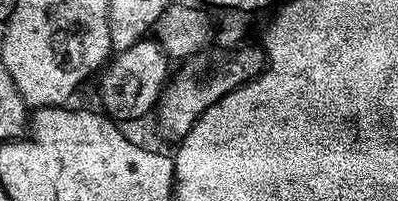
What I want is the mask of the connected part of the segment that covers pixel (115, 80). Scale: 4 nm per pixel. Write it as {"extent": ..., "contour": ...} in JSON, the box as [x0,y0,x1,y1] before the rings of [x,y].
{"extent":[101,39,169,122],"contour":[[[151,39],[138,40],[133,46],[122,49],[106,67],[105,73],[107,72],[107,74],[103,80],[103,105],[101,108],[116,122],[139,120],[150,108],[152,111],[158,105],[163,89],[169,83],[169,75],[167,76],[169,59],[163,51],[162,43],[158,39]]]}

